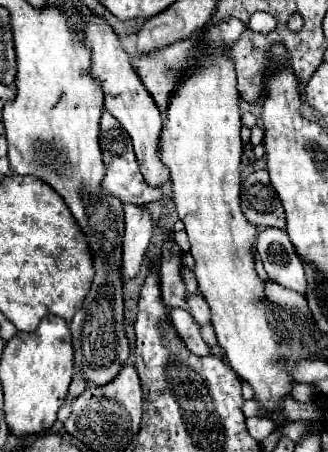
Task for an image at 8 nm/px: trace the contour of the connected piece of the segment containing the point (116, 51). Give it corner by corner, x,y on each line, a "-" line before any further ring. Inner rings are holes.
83,16
85,22
85,42
91,50
91,60
93,60
93,70
91,74
101,82
103,92
105,92
105,108
109,114
113,114
119,124
129,132
137,162
141,166
141,174
145,176
145,182
153,188
159,188
169,180
169,168
161,162
159,154
159,142
161,142
161,130
163,130
163,116
157,112
157,106
153,98
147,94
145,86
141,84
139,76
135,74
131,66
131,56
123,50
117,34
111,30
111,26
101,18
101,16

